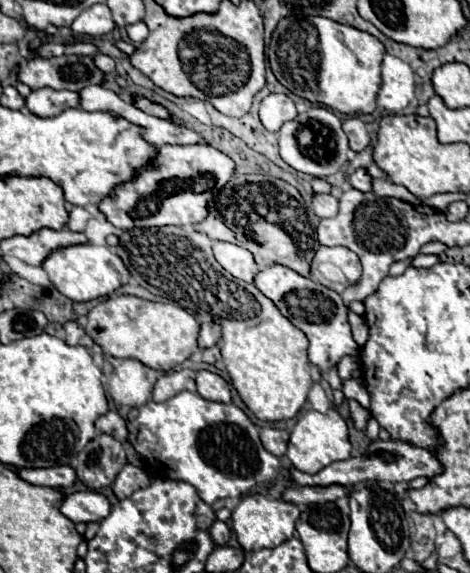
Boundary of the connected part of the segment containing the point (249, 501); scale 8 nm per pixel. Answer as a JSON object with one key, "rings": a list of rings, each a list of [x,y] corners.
{"rings":[[[249,494],[239,500],[237,508],[233,510],[231,522],[233,522],[233,530],[237,534],[241,548],[251,552],[251,550],[261,550],[261,548],[273,548],[289,540],[295,532],[297,518],[299,518],[299,508],[295,504],[289,504],[285,500],[271,500],[263,494]]]}

